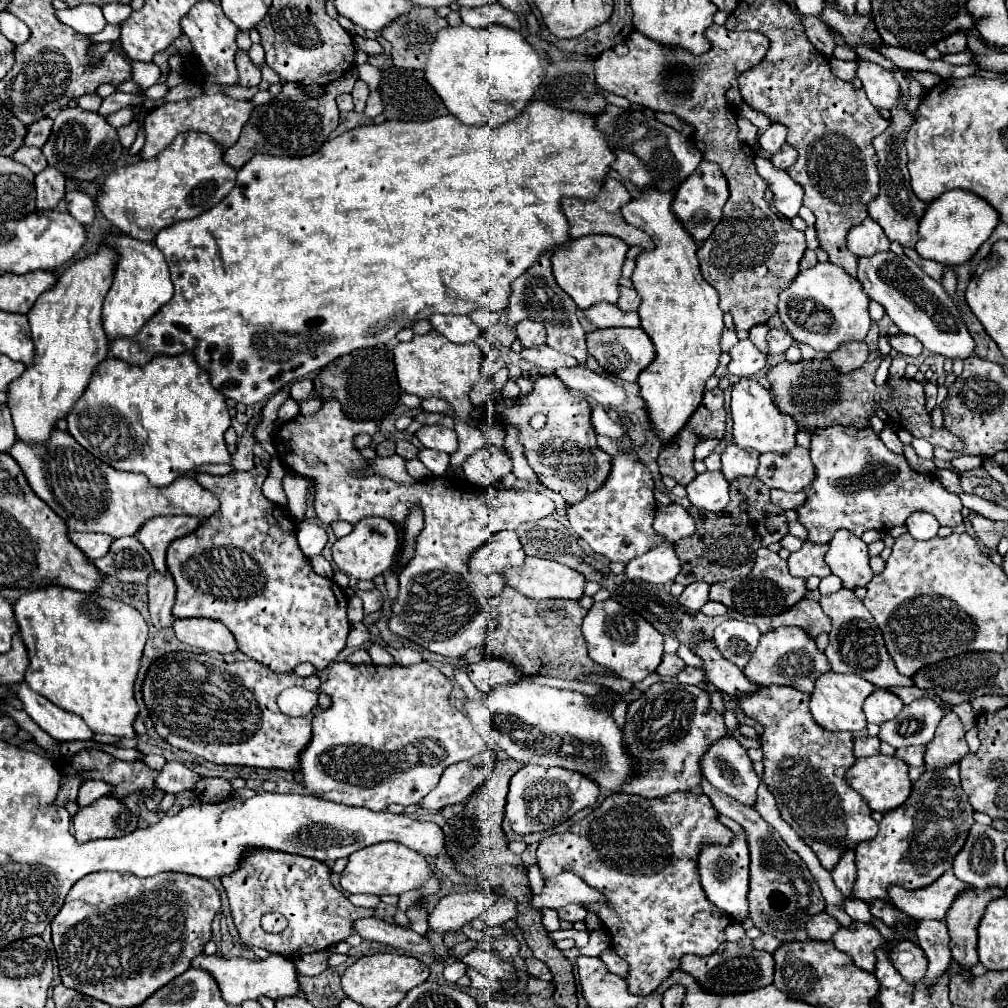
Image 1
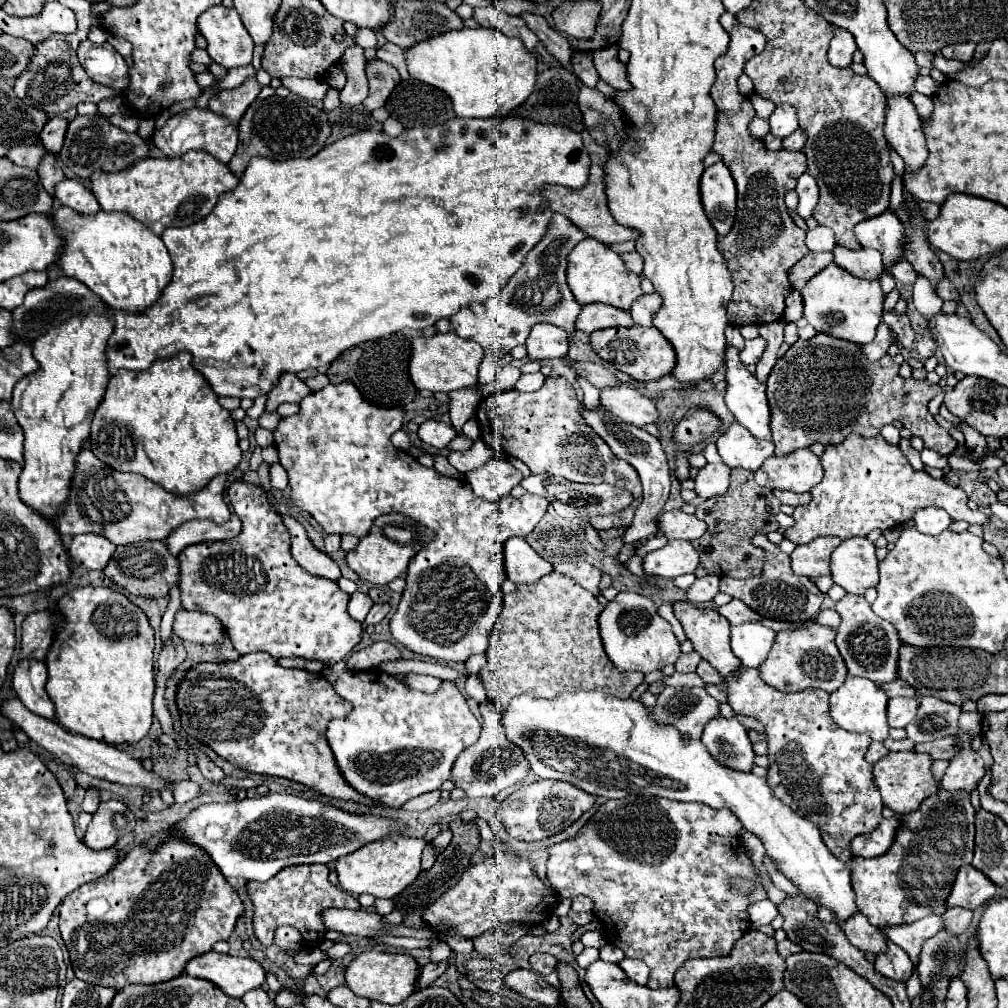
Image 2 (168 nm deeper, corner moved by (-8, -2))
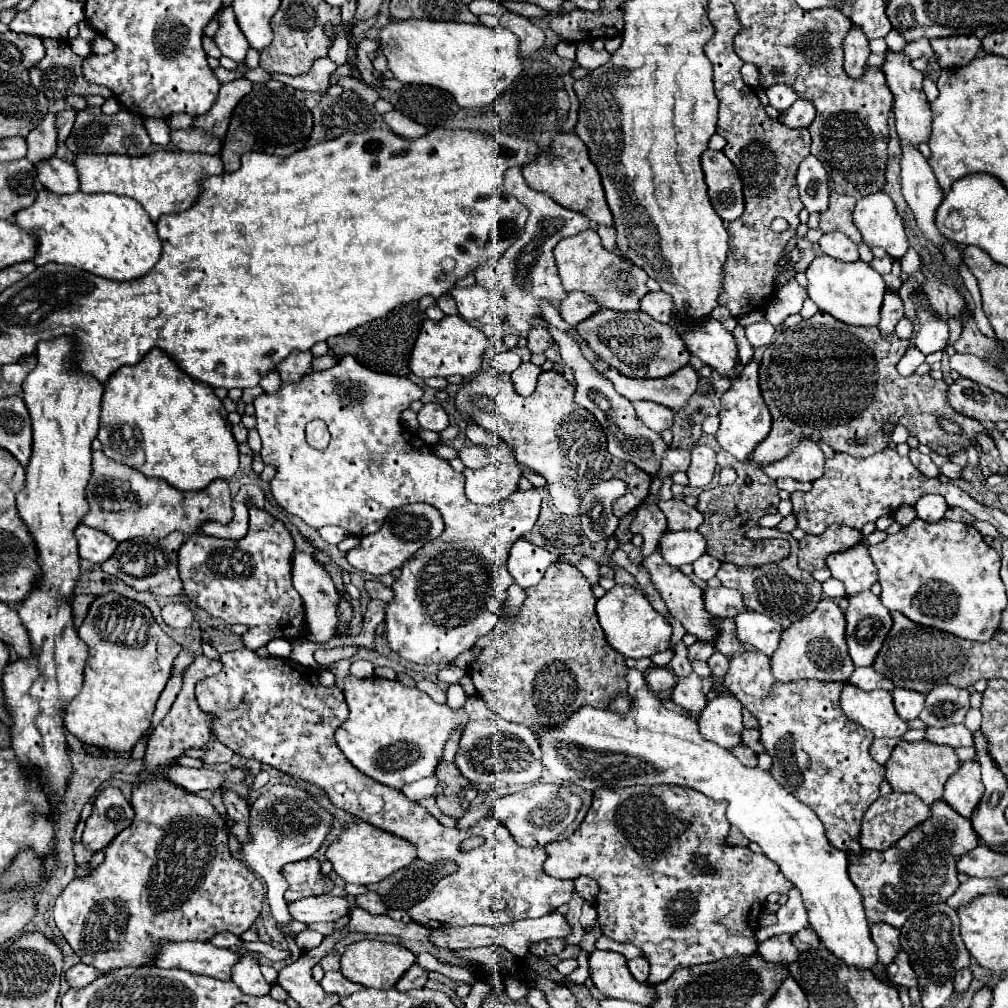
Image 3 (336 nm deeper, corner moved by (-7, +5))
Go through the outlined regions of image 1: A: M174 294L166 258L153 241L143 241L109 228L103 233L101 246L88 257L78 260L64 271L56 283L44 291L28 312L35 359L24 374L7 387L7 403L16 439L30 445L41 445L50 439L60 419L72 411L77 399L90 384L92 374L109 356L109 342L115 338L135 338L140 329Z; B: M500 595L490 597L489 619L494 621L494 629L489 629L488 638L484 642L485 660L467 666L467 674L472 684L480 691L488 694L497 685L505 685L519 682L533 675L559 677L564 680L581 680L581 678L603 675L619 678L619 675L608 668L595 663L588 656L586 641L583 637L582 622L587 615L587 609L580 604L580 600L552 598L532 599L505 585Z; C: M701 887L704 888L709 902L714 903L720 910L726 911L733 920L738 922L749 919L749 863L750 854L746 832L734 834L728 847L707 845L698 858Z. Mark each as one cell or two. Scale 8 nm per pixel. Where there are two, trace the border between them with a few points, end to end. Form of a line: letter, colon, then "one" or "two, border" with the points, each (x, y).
A: two, border (101, 246), (109, 247), (116, 256), (101, 312), (104, 333), (111, 339)
B: two, border (485, 658), (507, 661), (524, 678)
C: one

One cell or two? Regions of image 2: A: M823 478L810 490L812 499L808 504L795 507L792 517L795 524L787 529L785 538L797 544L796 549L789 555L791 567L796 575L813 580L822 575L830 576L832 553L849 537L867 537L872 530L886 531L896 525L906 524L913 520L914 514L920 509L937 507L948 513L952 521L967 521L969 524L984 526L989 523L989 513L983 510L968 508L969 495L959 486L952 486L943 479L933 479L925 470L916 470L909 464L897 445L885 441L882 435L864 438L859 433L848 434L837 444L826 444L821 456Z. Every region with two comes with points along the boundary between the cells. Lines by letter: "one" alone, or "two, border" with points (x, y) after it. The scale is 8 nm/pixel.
A: two, border (842, 539), (834, 535), (825, 535), (797, 545)

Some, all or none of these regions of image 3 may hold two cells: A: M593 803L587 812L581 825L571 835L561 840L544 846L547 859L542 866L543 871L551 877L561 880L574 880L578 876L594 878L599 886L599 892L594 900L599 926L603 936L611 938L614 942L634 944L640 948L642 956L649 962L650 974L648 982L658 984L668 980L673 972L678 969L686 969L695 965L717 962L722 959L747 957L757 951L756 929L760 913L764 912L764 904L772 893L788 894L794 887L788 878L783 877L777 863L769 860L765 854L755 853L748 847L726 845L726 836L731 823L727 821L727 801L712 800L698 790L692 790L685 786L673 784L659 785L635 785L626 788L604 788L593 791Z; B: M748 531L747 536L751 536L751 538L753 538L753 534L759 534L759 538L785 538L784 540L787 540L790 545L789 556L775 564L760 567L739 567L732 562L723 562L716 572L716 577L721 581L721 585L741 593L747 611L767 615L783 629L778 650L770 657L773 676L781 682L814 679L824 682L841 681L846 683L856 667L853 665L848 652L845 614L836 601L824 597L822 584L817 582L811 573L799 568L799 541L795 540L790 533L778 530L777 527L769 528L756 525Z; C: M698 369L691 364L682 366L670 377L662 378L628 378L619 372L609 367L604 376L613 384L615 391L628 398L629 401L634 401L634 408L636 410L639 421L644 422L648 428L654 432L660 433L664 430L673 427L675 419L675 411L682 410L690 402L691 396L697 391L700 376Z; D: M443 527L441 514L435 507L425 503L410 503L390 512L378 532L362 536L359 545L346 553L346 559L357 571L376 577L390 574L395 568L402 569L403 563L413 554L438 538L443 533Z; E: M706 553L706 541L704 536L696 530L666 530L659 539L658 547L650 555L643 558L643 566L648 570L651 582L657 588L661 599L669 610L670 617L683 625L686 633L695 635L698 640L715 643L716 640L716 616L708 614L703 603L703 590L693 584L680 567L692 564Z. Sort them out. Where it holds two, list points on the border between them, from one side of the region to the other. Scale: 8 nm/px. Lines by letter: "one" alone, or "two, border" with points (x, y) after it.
A: one
B: two, border (824, 598), (806, 616), (791, 623), (783, 630)
C: two, border (634, 401), (653, 401), (665, 405), (674, 411)
D: one
E: two, border (659, 547), (662, 557), (670, 565), (679, 568)

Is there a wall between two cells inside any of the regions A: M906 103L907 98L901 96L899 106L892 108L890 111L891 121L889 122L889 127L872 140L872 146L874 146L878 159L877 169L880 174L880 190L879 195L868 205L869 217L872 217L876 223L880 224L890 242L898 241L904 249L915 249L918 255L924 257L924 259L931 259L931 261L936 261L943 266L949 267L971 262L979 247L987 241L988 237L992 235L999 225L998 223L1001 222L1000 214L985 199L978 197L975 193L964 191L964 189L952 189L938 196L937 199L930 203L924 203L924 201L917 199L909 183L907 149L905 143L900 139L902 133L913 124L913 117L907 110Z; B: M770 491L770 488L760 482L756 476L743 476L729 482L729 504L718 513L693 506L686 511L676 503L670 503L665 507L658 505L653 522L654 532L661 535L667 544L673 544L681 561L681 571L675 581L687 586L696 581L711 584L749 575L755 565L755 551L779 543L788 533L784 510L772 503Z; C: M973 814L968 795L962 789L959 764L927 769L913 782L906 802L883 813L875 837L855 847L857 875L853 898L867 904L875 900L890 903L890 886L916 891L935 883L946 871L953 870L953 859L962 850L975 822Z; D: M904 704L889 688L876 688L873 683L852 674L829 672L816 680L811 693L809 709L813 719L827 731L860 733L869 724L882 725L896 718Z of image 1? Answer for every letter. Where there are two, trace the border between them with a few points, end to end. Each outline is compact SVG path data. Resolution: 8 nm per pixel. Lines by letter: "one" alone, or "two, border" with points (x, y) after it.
A: two, border (927, 203), (919, 220), (915, 248)
B: two, border (689, 511), (694, 520), (695, 530), (673, 544)
C: one
D: two, border (877, 688), (864, 701), (862, 706), (863, 713), (869, 723)

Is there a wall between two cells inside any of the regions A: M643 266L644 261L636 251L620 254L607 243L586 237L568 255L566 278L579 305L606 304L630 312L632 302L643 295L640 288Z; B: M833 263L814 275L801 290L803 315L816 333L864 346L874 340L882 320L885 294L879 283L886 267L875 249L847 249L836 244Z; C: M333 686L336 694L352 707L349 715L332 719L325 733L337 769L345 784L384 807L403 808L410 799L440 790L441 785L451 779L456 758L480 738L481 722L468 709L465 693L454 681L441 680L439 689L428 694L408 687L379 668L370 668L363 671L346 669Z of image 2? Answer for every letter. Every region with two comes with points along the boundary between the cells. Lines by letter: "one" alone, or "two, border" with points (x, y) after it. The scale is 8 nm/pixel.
A: two, border (623, 254), (622, 257), (626, 267), (640, 276)
B: two, border (833, 263), (835, 262), (860, 278), (878, 281)
C: one

